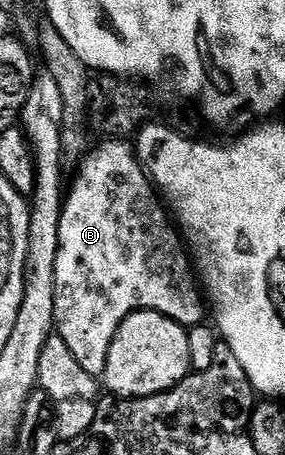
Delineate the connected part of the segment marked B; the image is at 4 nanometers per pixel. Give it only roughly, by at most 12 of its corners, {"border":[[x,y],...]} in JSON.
{"border":[[106,142],[64,202],[57,333],[90,374],[136,310],[198,322],[138,262],[143,163]]}

